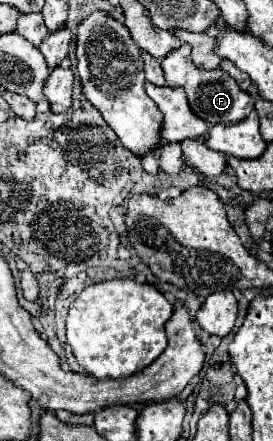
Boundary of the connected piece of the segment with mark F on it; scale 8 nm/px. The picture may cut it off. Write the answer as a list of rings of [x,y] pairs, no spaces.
[[[182,44],[180,48],[172,50],[172,54],[166,54],[166,58],[162,58],[162,70],[166,74],[166,84],[182,86],[186,90],[192,112],[210,124],[240,122],[242,118],[246,118],[246,114],[254,110],[254,98],[248,92],[240,90],[240,86],[234,82],[234,78],[230,78],[230,74],[226,74],[220,68],[216,70],[196,68],[190,60],[190,46],[186,44]]]

